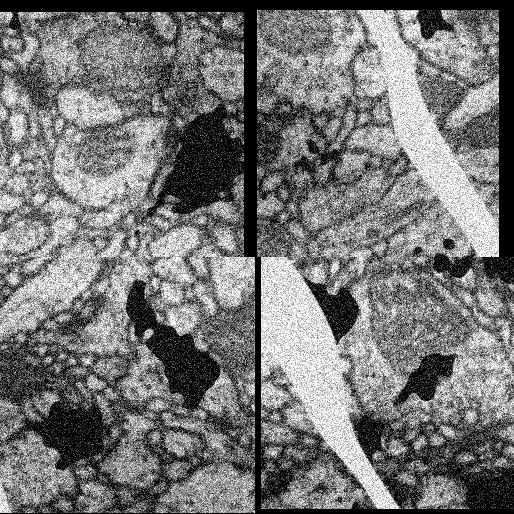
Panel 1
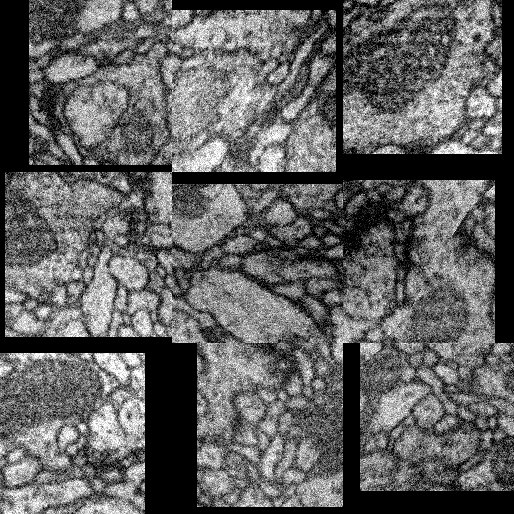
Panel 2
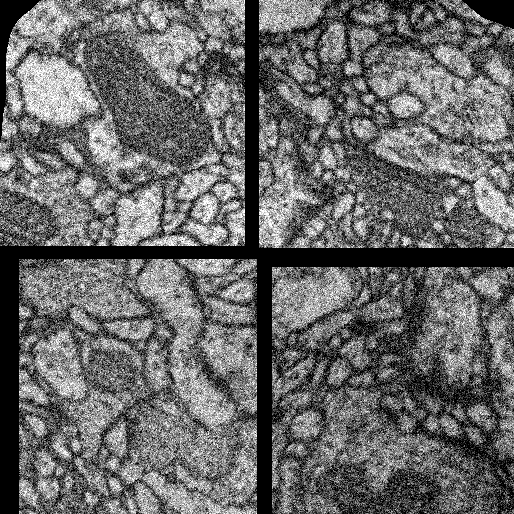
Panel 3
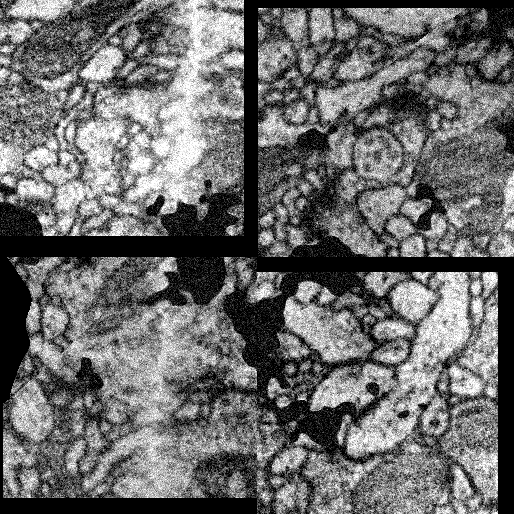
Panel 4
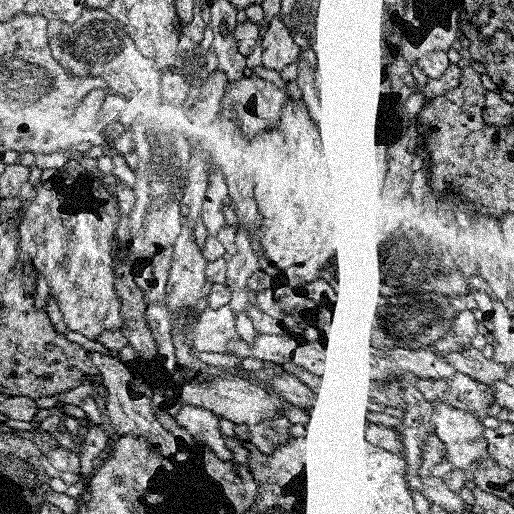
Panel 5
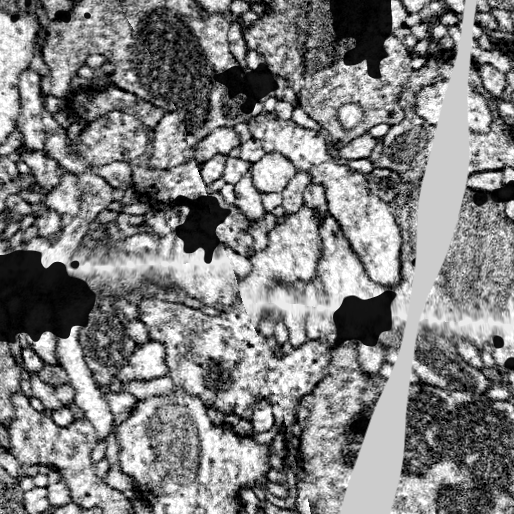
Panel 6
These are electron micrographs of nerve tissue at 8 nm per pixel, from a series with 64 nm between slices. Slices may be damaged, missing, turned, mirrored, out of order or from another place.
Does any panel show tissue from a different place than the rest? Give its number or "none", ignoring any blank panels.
5

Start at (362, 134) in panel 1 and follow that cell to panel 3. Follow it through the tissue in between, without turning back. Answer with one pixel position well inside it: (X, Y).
(490, 200)

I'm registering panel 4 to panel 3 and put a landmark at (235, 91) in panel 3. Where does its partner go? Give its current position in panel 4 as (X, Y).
(389, 120)

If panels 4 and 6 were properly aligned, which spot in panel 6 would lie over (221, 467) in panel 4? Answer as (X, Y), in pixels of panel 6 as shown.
(414, 446)

